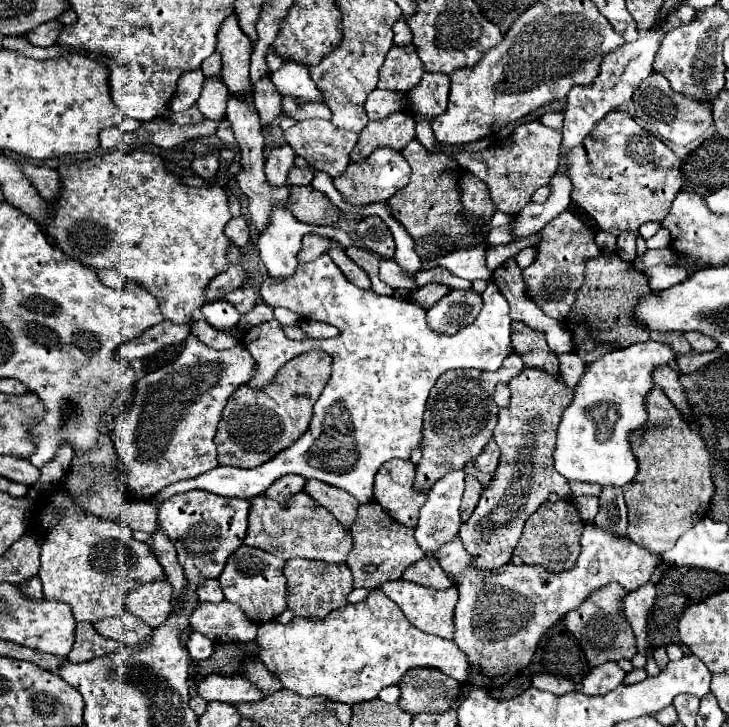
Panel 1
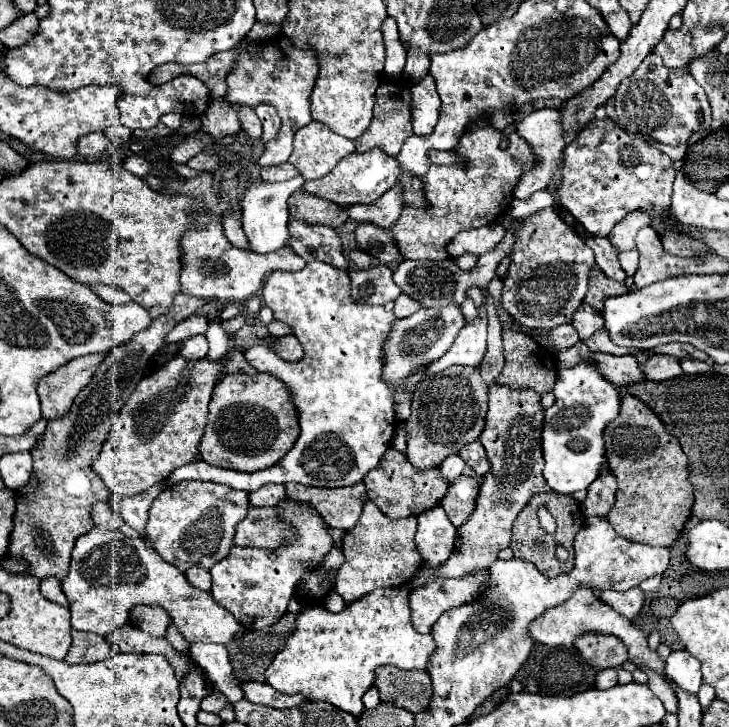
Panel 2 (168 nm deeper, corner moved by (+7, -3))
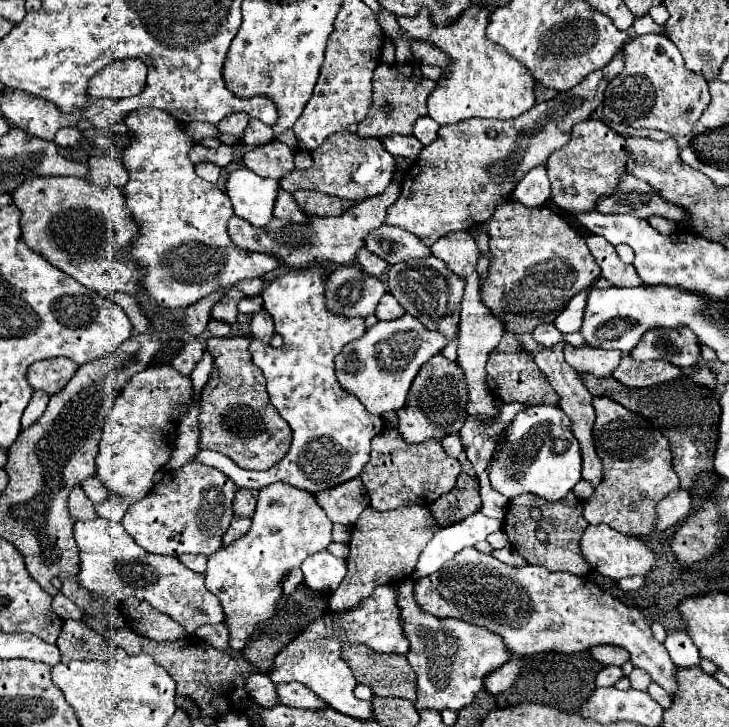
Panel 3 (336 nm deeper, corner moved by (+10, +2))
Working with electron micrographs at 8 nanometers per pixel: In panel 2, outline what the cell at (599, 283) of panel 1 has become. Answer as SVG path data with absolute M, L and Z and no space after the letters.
M593 268L589 272L589 290L587 290L587 296L585 296L583 302L589 304L593 310L597 310L601 314L603 308L605 308L605 300L607 298L623 296L627 292L629 292L629 288L627 288L625 282L611 280L599 268Z

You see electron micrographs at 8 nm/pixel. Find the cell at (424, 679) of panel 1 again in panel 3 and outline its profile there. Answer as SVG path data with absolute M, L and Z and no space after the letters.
M342 643L342 659L348 663L352 669L354 677L358 683L364 683L372 689L374 695L380 697L402 697L412 703L416 703L416 677L414 671L410 669L408 661L404 655L398 653L376 653L374 649L366 645L352 645L352 643Z

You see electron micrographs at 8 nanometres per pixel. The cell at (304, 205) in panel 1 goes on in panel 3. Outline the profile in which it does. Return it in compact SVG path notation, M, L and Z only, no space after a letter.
M298 191L298 193L294 193L294 199L306 215L318 215L318 217L342 215L346 209L350 209L354 205L352 201L344 201L344 199L324 195L318 191Z

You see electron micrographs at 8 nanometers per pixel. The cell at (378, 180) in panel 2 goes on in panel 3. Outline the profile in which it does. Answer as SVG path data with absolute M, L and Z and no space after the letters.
M342 129L334 135L330 135L320 147L310 151L314 165L310 169L298 171L294 169L286 177L280 179L280 187L296 193L300 189L314 189L326 195L336 195L340 199L352 199L352 201L362 201L364 197L374 197L378 193L384 193L386 185L392 181L394 175L394 157L386 153L384 145L374 139L362 139L356 133Z

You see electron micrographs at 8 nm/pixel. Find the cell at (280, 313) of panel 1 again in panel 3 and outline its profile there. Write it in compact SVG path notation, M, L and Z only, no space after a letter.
M250 297L250 299L242 299L238 305L240 313L256 313L262 309L262 299L260 297Z

